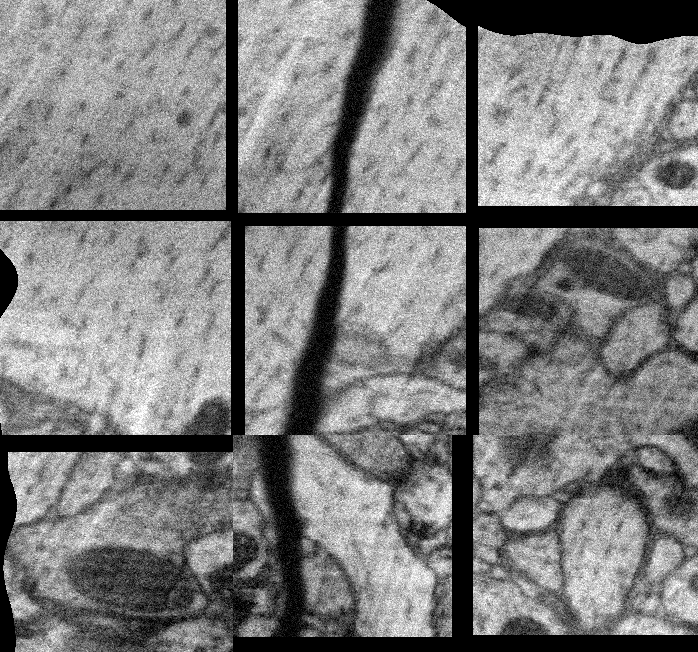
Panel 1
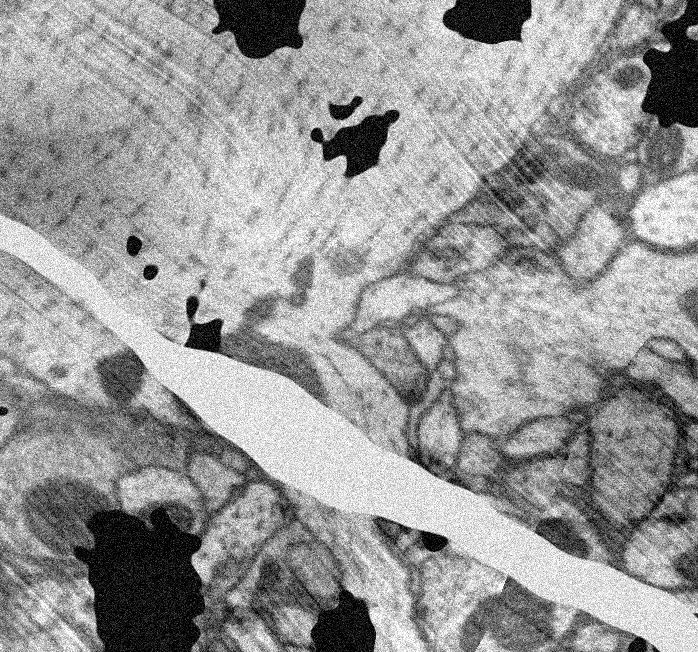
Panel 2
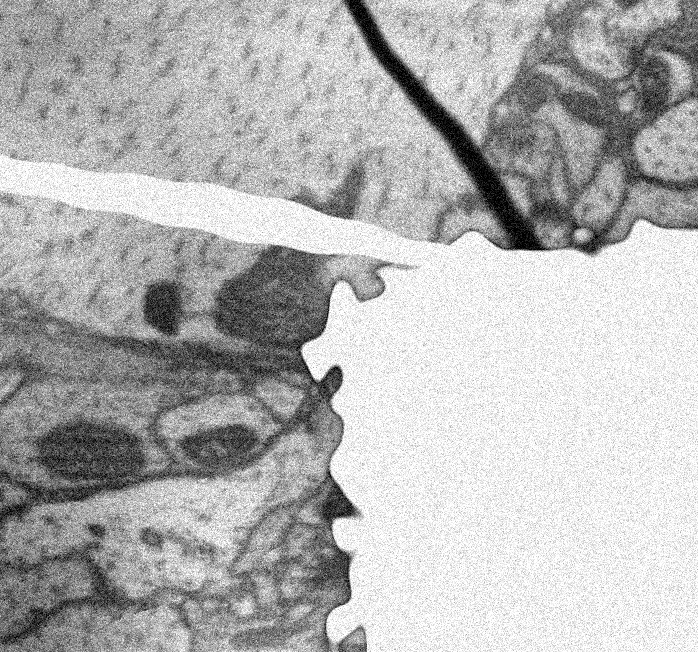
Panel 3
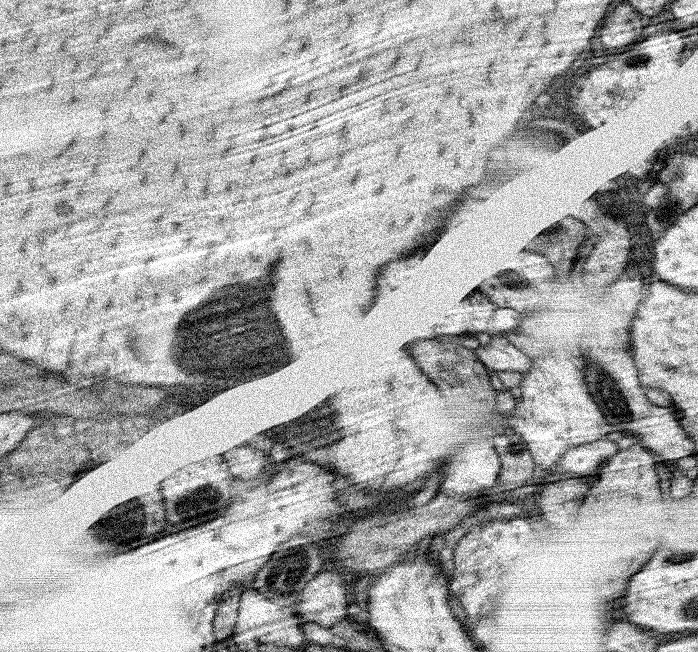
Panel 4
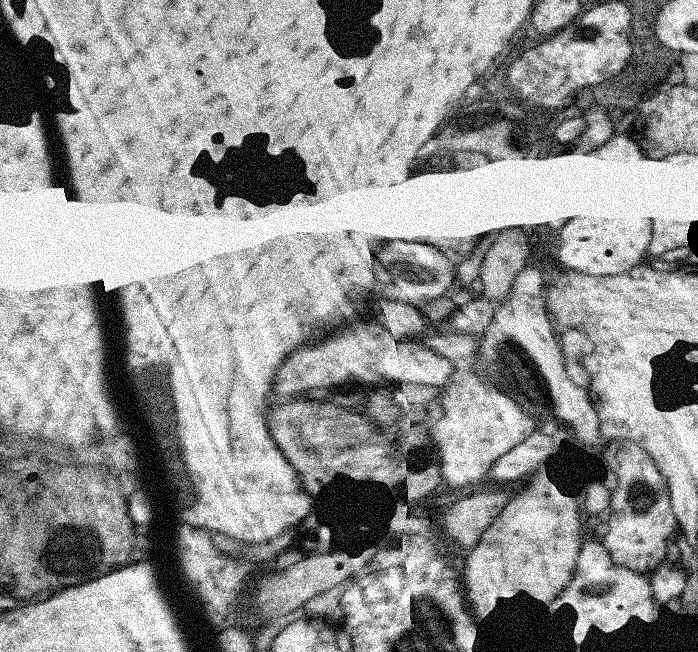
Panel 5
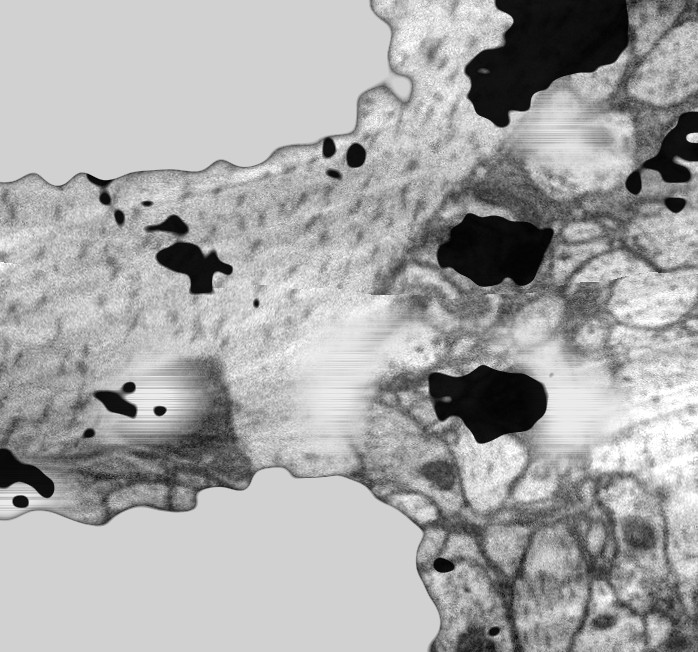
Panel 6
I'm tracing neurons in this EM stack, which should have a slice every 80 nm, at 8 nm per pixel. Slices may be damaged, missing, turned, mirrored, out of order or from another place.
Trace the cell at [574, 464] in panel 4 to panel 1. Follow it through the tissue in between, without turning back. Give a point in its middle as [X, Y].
[532, 515]

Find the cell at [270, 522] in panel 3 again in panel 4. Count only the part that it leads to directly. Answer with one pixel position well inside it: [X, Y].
[226, 618]

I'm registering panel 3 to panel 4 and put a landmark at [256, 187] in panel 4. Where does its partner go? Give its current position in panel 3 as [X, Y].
[322, 89]

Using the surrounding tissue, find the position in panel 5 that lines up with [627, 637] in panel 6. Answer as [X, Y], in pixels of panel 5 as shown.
[631, 602]

